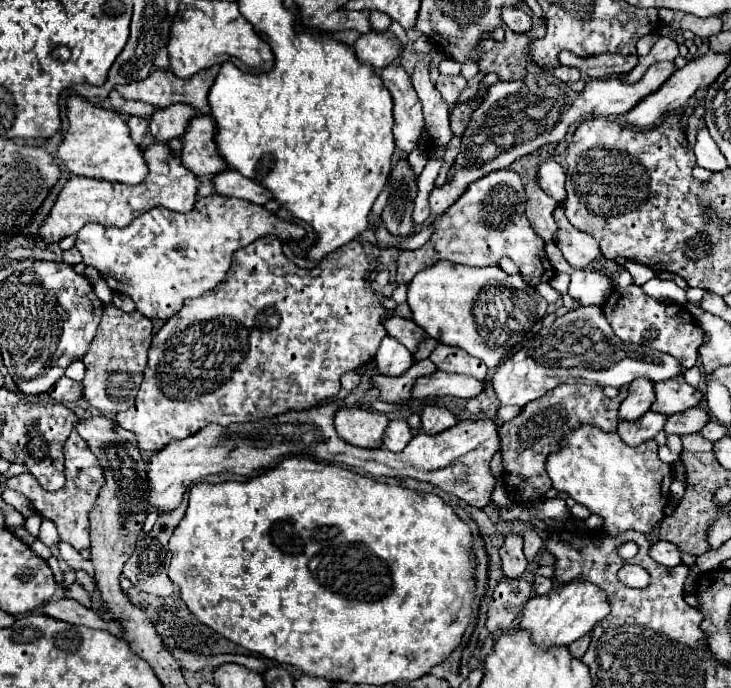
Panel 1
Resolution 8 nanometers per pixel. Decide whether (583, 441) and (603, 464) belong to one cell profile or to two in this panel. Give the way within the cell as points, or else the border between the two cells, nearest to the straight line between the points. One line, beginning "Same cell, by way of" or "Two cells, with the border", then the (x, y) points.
Same cell, by way of (592, 453)

